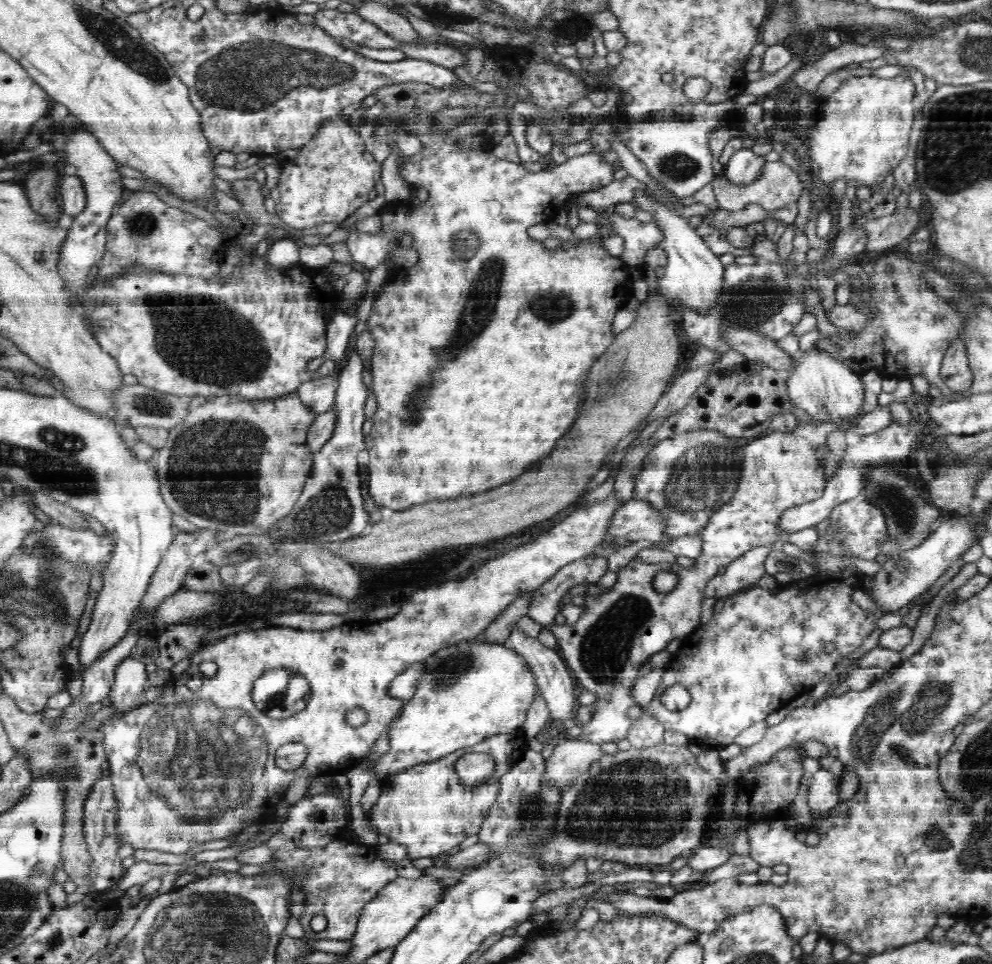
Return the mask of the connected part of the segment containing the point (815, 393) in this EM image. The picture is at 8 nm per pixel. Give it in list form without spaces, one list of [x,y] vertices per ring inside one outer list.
[[[808,349],[794,357],[795,364],[787,373],[787,394],[792,404],[806,412],[814,422],[843,422],[844,431],[858,424],[862,418],[862,404],[865,400],[864,383],[854,371],[849,370],[841,360],[825,352]]]

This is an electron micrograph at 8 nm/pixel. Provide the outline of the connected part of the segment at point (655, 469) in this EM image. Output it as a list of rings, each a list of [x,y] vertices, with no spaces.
[[[692,430],[666,437],[648,452],[642,472],[636,476],[632,499],[650,501],[666,523],[666,541],[669,544],[684,535],[699,535],[709,516],[716,508],[731,499],[737,487],[736,451],[741,442],[732,436],[724,436],[716,430]]]

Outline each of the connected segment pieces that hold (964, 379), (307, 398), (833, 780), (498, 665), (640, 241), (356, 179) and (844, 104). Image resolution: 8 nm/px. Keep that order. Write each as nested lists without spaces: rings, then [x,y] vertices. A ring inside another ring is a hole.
[[[958,336],[943,358],[940,376],[946,386],[954,392],[968,391],[972,386],[972,371],[970,371],[966,354],[964,340]]]
[[[330,375],[300,384],[296,392],[300,395],[300,401],[304,408],[313,412],[315,418],[316,415],[334,407],[337,386],[338,379],[336,380]]]
[[[821,768],[811,778],[808,791],[808,805],[812,811],[812,817],[818,820],[827,819],[829,812],[840,804],[838,788],[841,778]]]
[[[480,638],[462,640],[435,652],[424,660],[424,667],[426,672],[422,678],[418,678],[413,697],[388,724],[389,751],[374,764],[374,775],[378,781],[422,764],[434,763],[465,748],[472,748],[490,736],[521,729],[528,707],[538,693],[535,674],[522,656],[504,644],[492,644]]]
[[[610,214],[608,220],[614,226],[614,232],[624,239],[624,248],[619,258],[628,266],[640,268],[646,252],[662,243],[662,229],[656,221],[642,223],[636,217],[624,217]]]
[[[341,114],[324,121],[308,143],[300,147],[300,154],[308,154],[308,168],[300,164],[282,166],[282,180],[270,191],[272,200],[276,203],[276,214],[292,228],[310,228],[325,222],[341,225],[350,214],[369,201],[368,192],[374,189],[378,180],[380,181],[381,164],[366,151],[364,140],[358,134],[358,130],[354,130],[354,126],[348,126],[347,119]]]
[[[906,74],[893,78],[880,78],[874,75],[855,76],[843,80],[839,88],[822,100],[819,118],[808,130],[808,141],[804,146],[810,151],[808,173],[814,181],[829,189],[834,180],[843,178],[846,184],[852,180],[874,188],[883,182],[886,175],[892,174],[898,163],[907,155],[911,128],[918,122],[917,113],[912,107],[916,86]]]

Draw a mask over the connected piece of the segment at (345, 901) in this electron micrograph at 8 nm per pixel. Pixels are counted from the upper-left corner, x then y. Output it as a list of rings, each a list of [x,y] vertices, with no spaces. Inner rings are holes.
[[[332,840],[330,842],[328,842],[328,844],[322,846],[322,848],[296,848],[296,850],[272,850],[272,855],[271,855],[271,859],[270,861],[274,862],[274,871],[277,871],[278,869],[296,869],[296,871],[298,871],[298,873],[300,871],[303,871],[303,868],[306,867],[306,871],[307,871],[307,866],[308,865],[316,865],[316,868],[314,868],[314,874],[313,876],[308,879],[308,874],[307,874],[307,880],[303,883],[303,891],[304,891],[304,895],[305,896],[305,908],[304,911],[302,912],[302,914],[300,914],[300,916],[298,917],[299,922],[301,923],[303,930],[305,931],[305,938],[308,939],[312,939],[312,940],[348,940],[350,938],[352,938],[352,936],[354,936],[354,932],[356,932],[356,926],[358,924],[358,920],[360,918],[360,916],[362,916],[362,910],[364,908],[364,906],[366,906],[366,904],[368,904],[368,902],[371,902],[371,900],[374,900],[374,898],[376,898],[376,896],[379,896],[379,893],[381,891],[383,891],[383,889],[389,884],[392,883],[393,881],[396,881],[399,877],[398,874],[396,873],[396,866],[395,864],[393,864],[391,861],[388,860],[378,860],[378,858],[376,858],[376,860],[372,860],[372,862],[366,862],[366,860],[364,860],[364,858],[362,858],[362,854],[358,854],[358,852],[376,852],[376,856],[378,856],[379,854],[379,850],[378,849],[373,849],[371,850],[372,846],[371,845],[362,845],[362,846],[357,846],[356,844],[350,842],[350,841],[338,841],[337,840]],[[317,914],[322,914],[322,916],[326,917],[327,920],[327,925],[326,928],[320,932],[315,932],[310,928],[310,920],[312,920],[312,918],[314,918],[314,916],[316,916]]]

